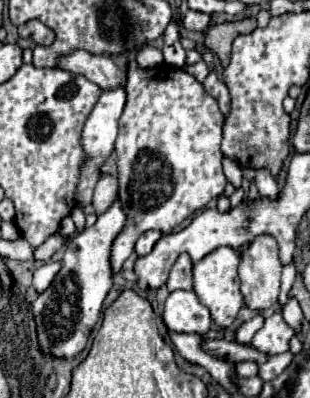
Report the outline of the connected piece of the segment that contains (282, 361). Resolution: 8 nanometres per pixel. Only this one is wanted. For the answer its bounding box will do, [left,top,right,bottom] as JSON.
[260,352,294,382]

